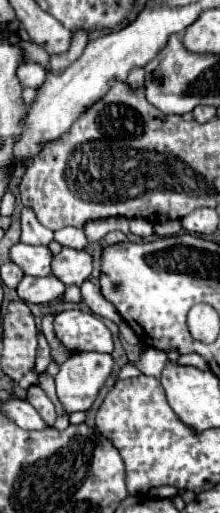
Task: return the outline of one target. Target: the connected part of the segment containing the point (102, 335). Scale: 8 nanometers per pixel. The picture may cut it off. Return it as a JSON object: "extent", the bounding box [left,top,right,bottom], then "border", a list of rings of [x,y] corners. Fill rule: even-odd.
{"extent":[54,309,112,353],"border":[[[70,309],[54,317],[56,337],[74,351],[98,351],[112,353],[112,337],[108,327],[92,313]]]}

